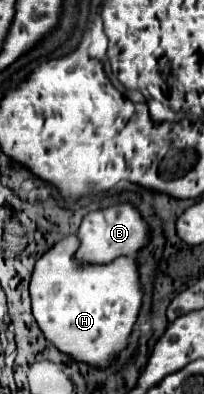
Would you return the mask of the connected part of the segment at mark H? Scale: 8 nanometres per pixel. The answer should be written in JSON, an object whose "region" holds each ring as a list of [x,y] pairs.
{"region":[[[70,235],[36,261],[30,281],[32,313],[44,337],[55,347],[76,361],[108,367],[126,345],[142,303],[136,261],[120,257],[108,265],[80,265],[72,259],[76,247],[78,237]]]}

